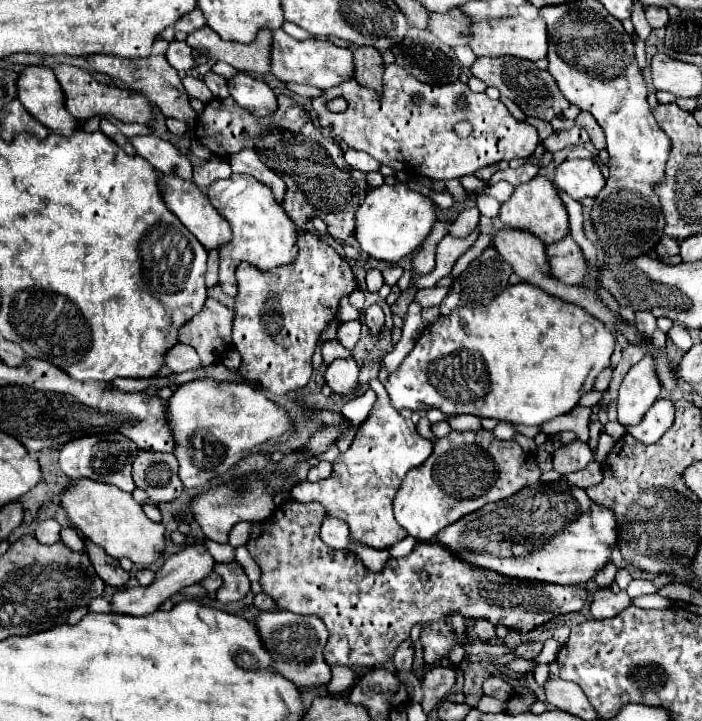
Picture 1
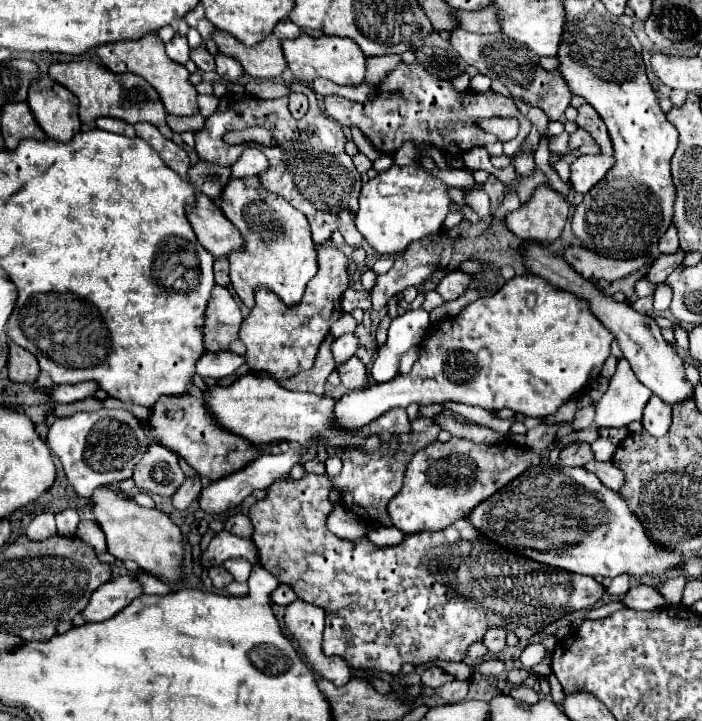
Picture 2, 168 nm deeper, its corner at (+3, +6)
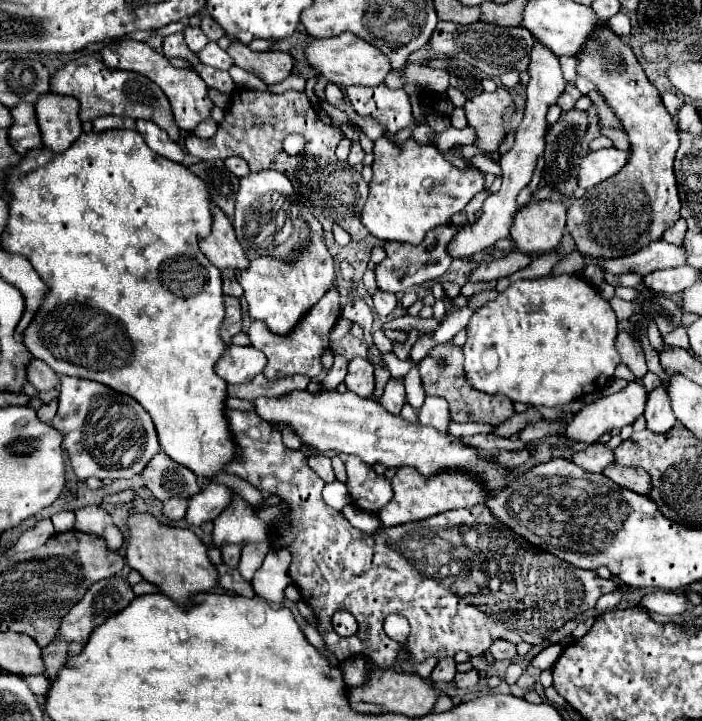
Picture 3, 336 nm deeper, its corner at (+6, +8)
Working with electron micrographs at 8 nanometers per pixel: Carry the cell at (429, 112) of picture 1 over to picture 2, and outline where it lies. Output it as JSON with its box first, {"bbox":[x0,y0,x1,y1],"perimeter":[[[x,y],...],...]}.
{"bbox":[325,63,531,157],"perimeter":[[[399,63],[391,73],[387,73],[387,77],[381,79],[377,85],[377,97],[371,101],[359,103],[341,95],[327,95],[325,113],[345,127],[357,127],[383,155],[395,155],[405,141],[411,141],[415,147],[427,143],[447,157],[459,157],[475,147],[485,147],[497,141],[495,135],[475,127],[475,119],[515,117],[519,121],[519,133],[515,139],[503,143],[505,155],[513,157],[531,131],[531,121],[517,111],[513,99],[497,95],[491,89],[485,93],[475,93],[471,89],[457,91],[451,81],[429,75],[423,67],[419,67],[419,63]]]}

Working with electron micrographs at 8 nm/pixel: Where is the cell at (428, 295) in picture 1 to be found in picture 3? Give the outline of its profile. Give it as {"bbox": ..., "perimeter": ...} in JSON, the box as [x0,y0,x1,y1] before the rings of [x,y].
{"bbox":[470,251,532,281],"perimeter":[[[510,251],[504,257],[482,261],[478,265],[478,269],[474,269],[470,273],[470,281],[494,281],[494,279],[500,279],[500,277],[508,277],[508,275],[528,267],[530,261],[532,261],[530,255],[524,255],[520,251]]]}

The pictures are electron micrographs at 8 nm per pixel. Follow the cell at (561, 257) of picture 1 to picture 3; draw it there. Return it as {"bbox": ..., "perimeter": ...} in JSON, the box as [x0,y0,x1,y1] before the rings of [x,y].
{"bbox":[600,241,686,277],"perimeter":[[[654,241],[652,245],[646,245],[644,249],[636,251],[634,255],[626,255],[626,257],[618,257],[618,259],[606,259],[600,261],[600,265],[614,273],[614,275],[622,275],[622,273],[638,273],[640,277],[646,277],[652,271],[658,269],[672,269],[672,267],[680,267],[686,263],[686,253],[682,245],[672,245],[666,241]]]}

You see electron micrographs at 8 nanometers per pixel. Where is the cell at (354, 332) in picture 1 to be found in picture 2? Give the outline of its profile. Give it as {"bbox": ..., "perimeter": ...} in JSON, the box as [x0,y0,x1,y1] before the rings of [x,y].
{"bbox":[331,333,359,363],"perimeter":[[[347,333],[347,335],[341,335],[333,341],[331,345],[331,351],[333,351],[333,357],[335,357],[335,363],[343,363],[345,359],[349,359],[351,355],[355,355],[359,347],[359,339],[355,333]]]}

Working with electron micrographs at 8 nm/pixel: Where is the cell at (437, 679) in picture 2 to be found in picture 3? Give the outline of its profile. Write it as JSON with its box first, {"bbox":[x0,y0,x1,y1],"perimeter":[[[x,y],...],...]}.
{"bbox":[430,657,456,683],"perimeter":[[[446,657],[446,659],[440,659],[438,665],[434,667],[432,675],[430,675],[430,681],[434,683],[450,683],[456,675],[456,661],[454,657]]]}

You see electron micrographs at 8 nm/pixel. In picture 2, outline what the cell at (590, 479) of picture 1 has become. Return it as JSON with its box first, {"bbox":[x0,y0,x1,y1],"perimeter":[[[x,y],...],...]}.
{"bbox":[585,461,623,491],"perimeter":[[[589,461],[585,465],[585,469],[591,471],[591,473],[595,473],[599,477],[599,481],[605,487],[609,487],[611,491],[619,491],[619,487],[623,485],[623,473],[611,461],[605,461],[605,463],[601,463],[601,461]]]}

